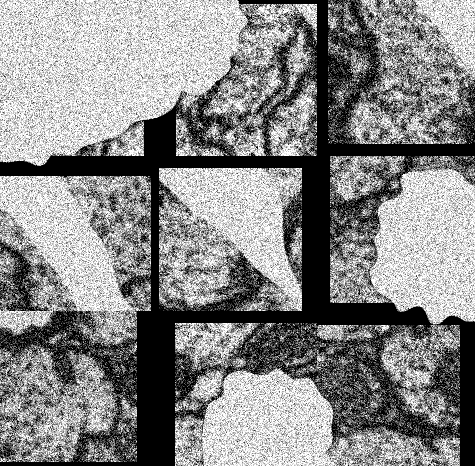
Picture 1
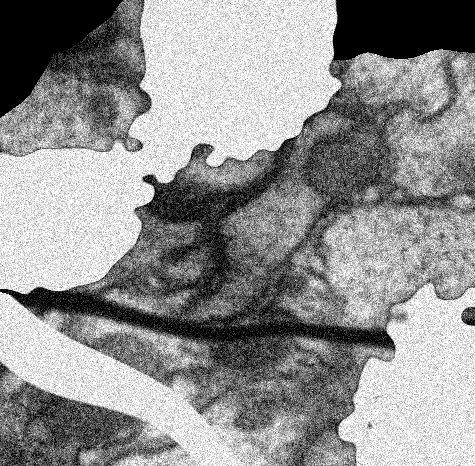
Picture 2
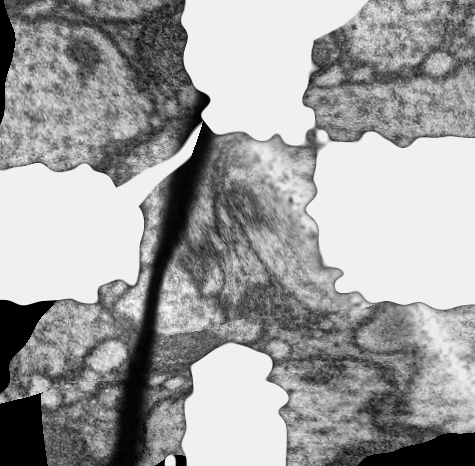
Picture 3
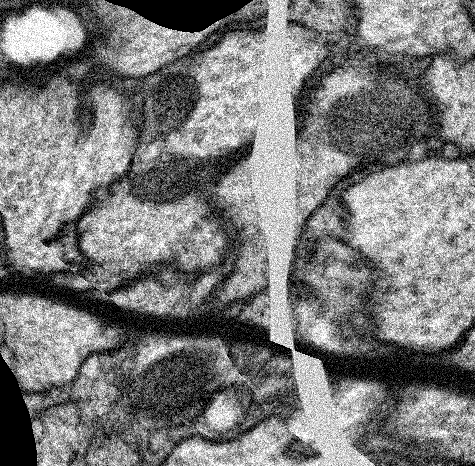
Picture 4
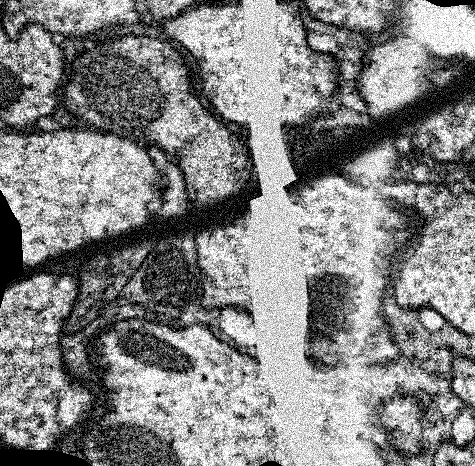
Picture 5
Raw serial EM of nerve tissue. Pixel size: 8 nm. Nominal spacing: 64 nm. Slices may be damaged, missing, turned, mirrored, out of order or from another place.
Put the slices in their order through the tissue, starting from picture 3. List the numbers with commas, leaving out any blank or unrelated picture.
3, 2, 4, 1, 5

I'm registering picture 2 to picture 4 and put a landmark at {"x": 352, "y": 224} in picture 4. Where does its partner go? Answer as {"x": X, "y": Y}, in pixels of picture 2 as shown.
{"x": 331, "y": 262}

